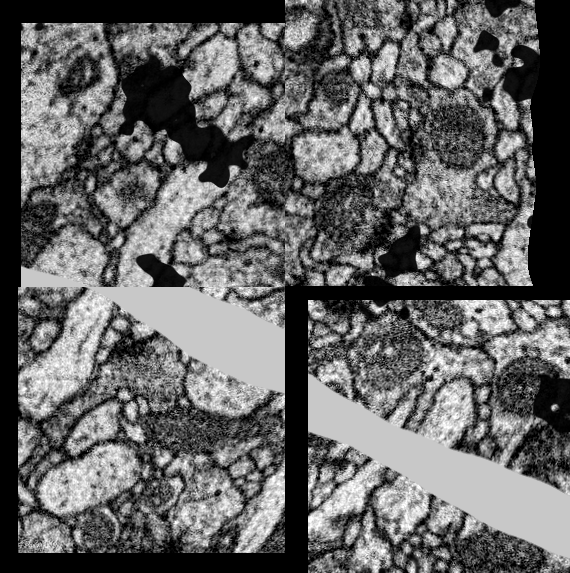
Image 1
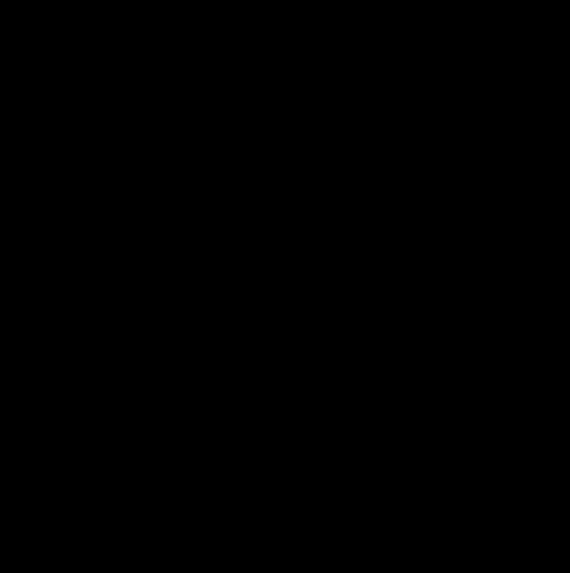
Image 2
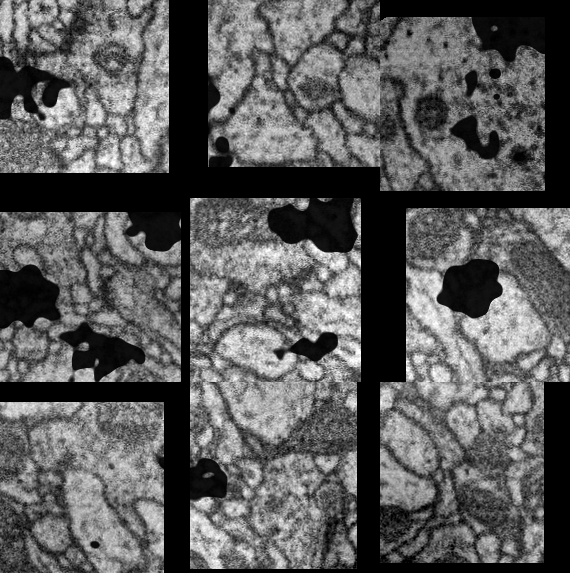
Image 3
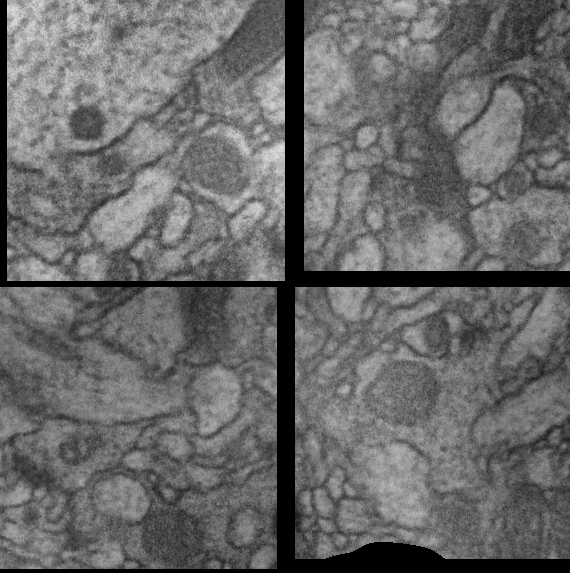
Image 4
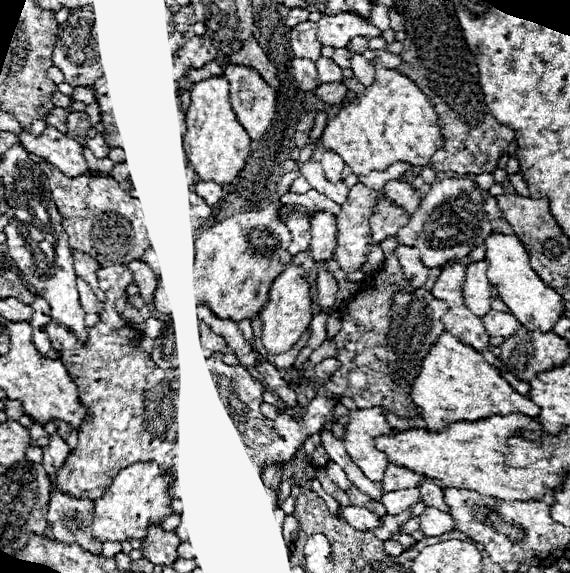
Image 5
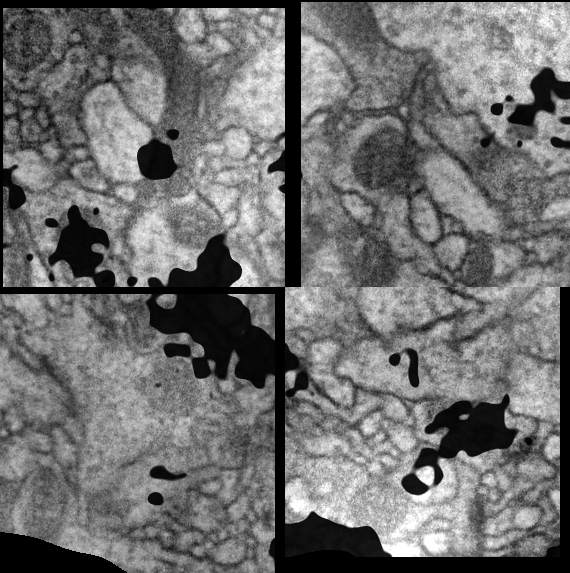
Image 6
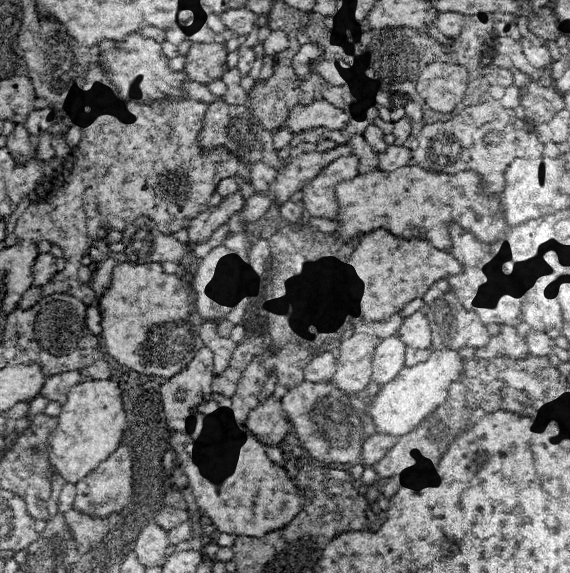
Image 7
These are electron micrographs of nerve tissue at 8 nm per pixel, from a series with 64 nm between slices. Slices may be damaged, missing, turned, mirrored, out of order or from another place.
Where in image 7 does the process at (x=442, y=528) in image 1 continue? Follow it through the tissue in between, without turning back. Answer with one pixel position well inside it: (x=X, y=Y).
(x=11, y=99)

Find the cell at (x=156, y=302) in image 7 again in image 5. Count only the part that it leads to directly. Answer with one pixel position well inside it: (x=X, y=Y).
(x=235, y=262)

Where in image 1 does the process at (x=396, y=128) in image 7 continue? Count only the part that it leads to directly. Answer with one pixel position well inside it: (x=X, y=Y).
(x=384, y=68)

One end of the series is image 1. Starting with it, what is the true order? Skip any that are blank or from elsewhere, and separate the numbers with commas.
1, 3, 4, 5, 6, 7

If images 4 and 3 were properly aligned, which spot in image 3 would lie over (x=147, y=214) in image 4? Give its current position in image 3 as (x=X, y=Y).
(x=378, y=124)

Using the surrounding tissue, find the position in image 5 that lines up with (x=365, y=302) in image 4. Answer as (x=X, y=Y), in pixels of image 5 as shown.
(x=264, y=325)

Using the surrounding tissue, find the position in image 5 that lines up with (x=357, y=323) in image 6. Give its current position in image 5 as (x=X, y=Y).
(x=403, y=401)

